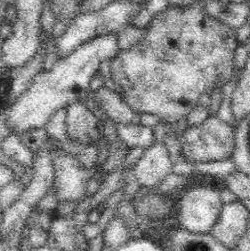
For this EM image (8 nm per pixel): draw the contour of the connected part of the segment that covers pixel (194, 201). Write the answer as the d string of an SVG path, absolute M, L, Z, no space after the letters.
M197 182L179 193L174 217L178 228L209 235L218 222L224 202L215 188Z

